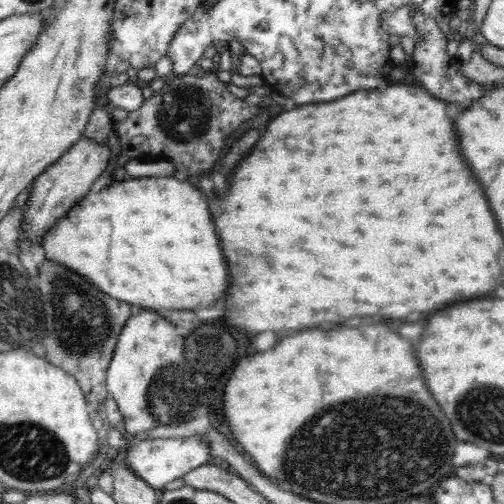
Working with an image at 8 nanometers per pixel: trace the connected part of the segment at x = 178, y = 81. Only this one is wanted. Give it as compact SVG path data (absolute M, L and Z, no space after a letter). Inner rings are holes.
M206 72L202 78L187 73L177 76L166 83L151 98L146 99L139 110L128 112L127 118L117 127L122 153L116 164L116 169L125 168L133 160L155 161L167 159L174 162L175 168L181 172L181 176L199 176L213 168L213 162L221 154L221 150L227 144L227 138L233 134L233 130L241 128L245 120L255 116L259 107L243 100L235 98L230 91L230 85L220 82L214 72Z

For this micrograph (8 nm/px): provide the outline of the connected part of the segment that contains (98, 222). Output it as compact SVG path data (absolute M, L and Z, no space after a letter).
M128 178L111 183L101 192L89 192L69 216L60 219L43 240L45 258L69 264L91 278L113 298L155 310L209 308L227 296L229 272L219 236L201 192L177 178Z

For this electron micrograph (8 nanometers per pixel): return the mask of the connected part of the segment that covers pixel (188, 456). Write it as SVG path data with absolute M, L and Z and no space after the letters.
M191 435L185 438L146 438L142 440L135 438L133 448L126 452L125 463L145 479L151 487L156 488L160 493L165 484L183 478L195 467L200 467L203 462L209 460L209 443L203 435Z

